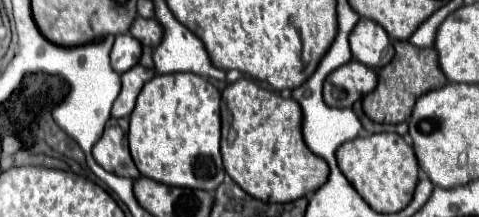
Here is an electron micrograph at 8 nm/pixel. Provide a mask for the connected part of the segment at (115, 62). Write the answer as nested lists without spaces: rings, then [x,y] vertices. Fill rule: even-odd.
[[[130,33],[116,35],[116,41],[114,41],[114,47],[110,53],[112,69],[116,73],[124,73],[124,71],[132,69],[140,61],[140,53],[142,53],[142,45]]]

